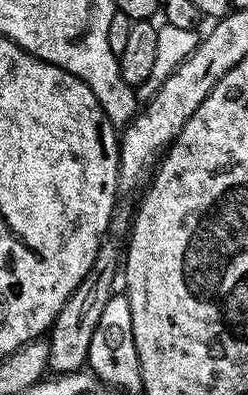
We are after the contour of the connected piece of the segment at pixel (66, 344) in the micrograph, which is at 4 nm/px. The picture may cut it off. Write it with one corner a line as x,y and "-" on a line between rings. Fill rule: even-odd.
112,243
99,247
99,255
95,255
95,263
91,263
91,271
75,287
73,294
63,303
59,315
53,321
53,328
47,334
49,343
49,368
53,373
74,373
85,369
89,360
91,335
95,335
95,326
99,324
99,315
103,315
103,307
107,307
107,299
114,296
113,280
119,277
119,249

